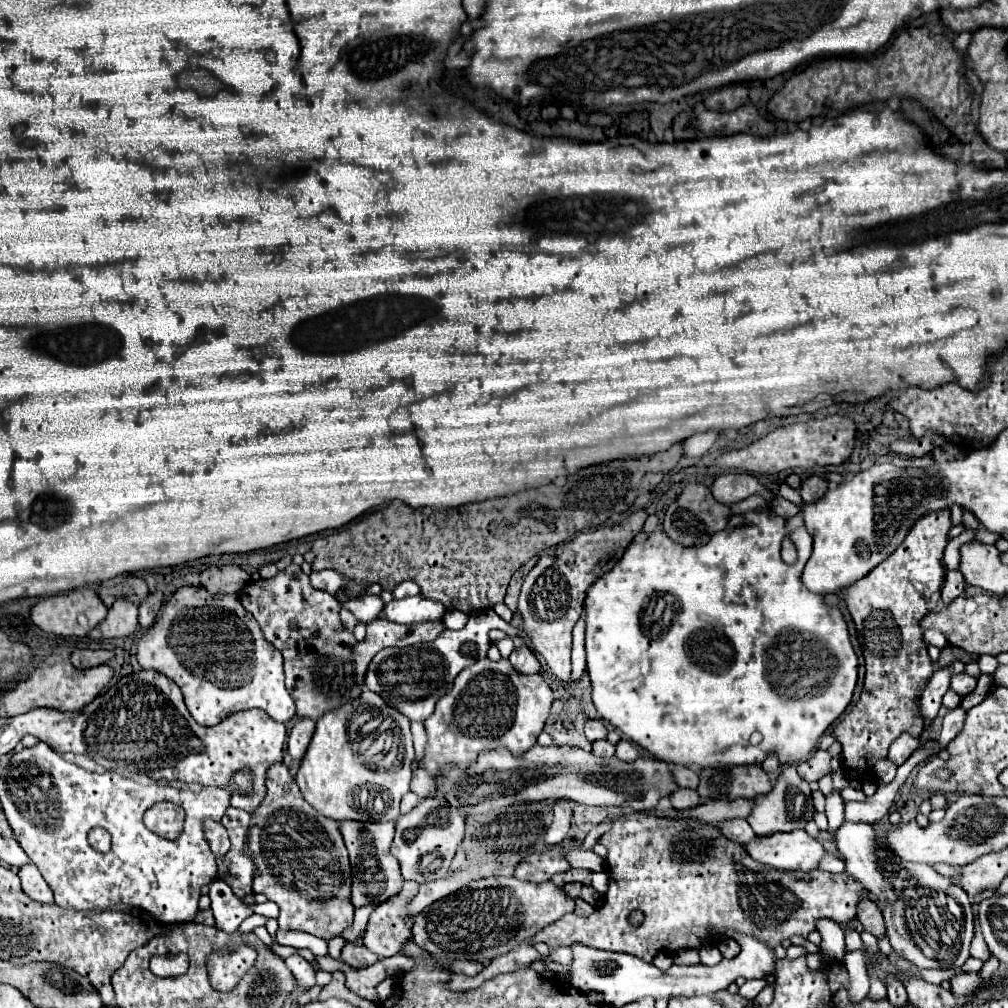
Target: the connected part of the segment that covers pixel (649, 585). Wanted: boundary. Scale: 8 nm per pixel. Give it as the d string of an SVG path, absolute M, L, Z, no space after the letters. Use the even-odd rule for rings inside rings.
M749 510L749 512L745 512L745 514L731 516L729 522L727 522L727 528L721 530L721 532L717 532L717 534L713 534L713 538L711 538L707 544L703 544L703 546L691 546L691 548L681 546L681 544L673 542L673 540L665 534L665 530L655 530L655 532L653 532L645 542L641 542L641 544L639 544L639 542L629 544L629 548L625 550L625 554L623 554L623 558L617 562L617 566L615 566L609 574L601 576L601 578L589 588L587 600L585 600L585 622L587 622L587 628L585 628L587 672L589 672L591 688L593 688L591 698L593 698L593 704L595 704L597 712L599 712L599 716L601 716L603 720L607 720L609 724L613 724L613 726L615 726L617 730L621 730L631 742L635 742L637 746L641 746L643 750L647 750L647 752L653 754L655 758L665 760L665 762L673 762L673 764L681 764L681 766L689 766L689 768L707 768L707 766L715 766L715 764L725 764L725 766L761 764L761 762L765 760L767 752L775 752L775 754L779 756L779 762L781 762L781 764L793 764L793 762L805 762L805 760L809 760L809 756L811 756L811 752L815 750L815 746L817 746L819 738L823 736L823 732L825 732L825 730L843 714L843 710L849 706L849 702L851 702L851 698L853 698L855 684L857 684L857 664L859 664L859 662L857 662L857 656L855 656L855 652L853 652L853 646L851 646L851 642L849 642L849 632L847 632L847 624L845 624L845 618L843 618L841 610L839 610L837 606L833 606L833 608L827 606L827 604L823 602L823 596L809 592L809 590L803 586L803 582L801 582L803 566L805 566L805 562L807 562L809 556L811 556L811 548L813 548L813 538L811 538L811 534L805 530L805 526L795 528L793 532L789 532L789 530L787 530L787 520L785 520L783 516L773 514L771 510ZM783 538L791 538L793 544L797 546L797 564L793 564L793 566L789 566L789 564L785 564L785 562L781 560L781 542L783 542Z

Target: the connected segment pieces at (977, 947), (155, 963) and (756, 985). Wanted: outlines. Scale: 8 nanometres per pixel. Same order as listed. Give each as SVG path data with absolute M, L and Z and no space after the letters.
M975 930L975 938L971 942L971 956L979 958L979 960L987 960L989 958L989 948L985 946L985 940L981 938L981 930Z
M183 954L179 956L155 956L151 958L151 972L157 976L177 976L185 974L187 970L187 958Z
M747 980L743 986L739 986L739 996L747 998L747 1000L753 1000L765 984L767 984L765 980Z

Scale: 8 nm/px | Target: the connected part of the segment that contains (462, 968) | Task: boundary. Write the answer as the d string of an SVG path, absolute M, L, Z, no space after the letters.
M449 962L449 968L455 968L457 974L465 974L465 976L475 976L475 974L479 974L479 972L485 970L485 966L477 964L477 962L465 962L465 964L461 964L461 962Z

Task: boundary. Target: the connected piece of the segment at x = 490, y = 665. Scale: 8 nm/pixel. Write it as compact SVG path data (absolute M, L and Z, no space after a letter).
M487 658L475 662L457 676L453 690L437 702L431 718L425 720L427 744L421 768L431 778L441 776L443 766L467 770L483 750L495 750L499 746L509 748L513 756L521 756L543 732L551 702L553 690L541 674L517 674L505 658L501 662Z

